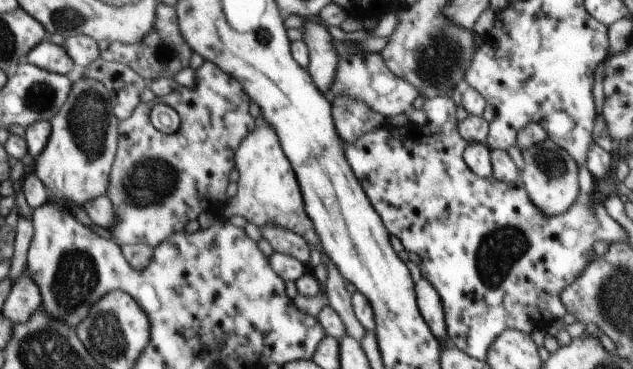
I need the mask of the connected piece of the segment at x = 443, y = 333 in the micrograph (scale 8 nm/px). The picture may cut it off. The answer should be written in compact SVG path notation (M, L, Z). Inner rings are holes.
M419 279L414 283L417 305L425 323L433 335L440 341L447 341L447 325L445 325L445 313L443 303L438 291L429 283L428 279Z

